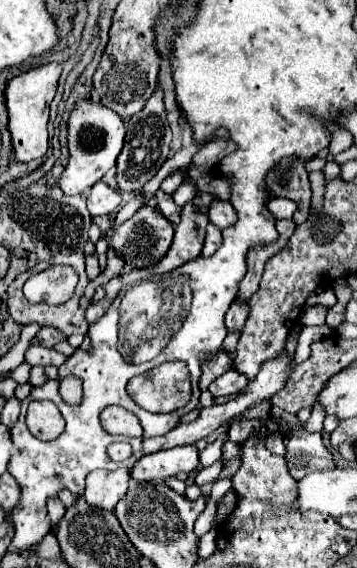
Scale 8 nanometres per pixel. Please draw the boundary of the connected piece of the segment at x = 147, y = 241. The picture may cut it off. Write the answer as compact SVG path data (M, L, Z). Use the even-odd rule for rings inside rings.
M145 205L131 219L117 225L113 235L107 237L107 249L117 251L125 263L133 265L133 269L149 269L155 267L169 251L173 243L173 223L161 215L157 207Z

